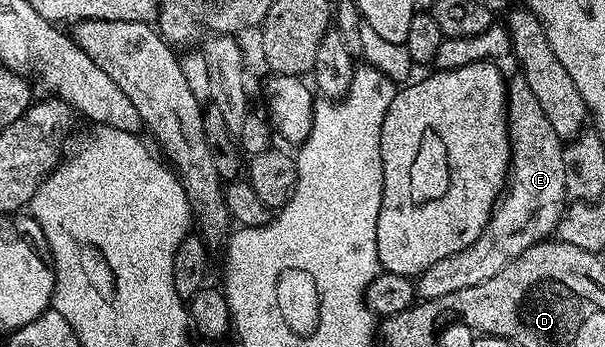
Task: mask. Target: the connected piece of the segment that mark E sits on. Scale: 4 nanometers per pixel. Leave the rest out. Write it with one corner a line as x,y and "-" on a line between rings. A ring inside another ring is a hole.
523,73
508,80
508,133
510,137
510,169
506,193
493,211
491,220
482,236
462,252
430,264
415,279
416,293
421,299
441,298
462,288
474,288
490,276
498,276
506,264
510,264
526,248
551,239
556,225
566,209
568,189
566,188
565,143
561,142
554,124
546,118
538,96
530,90
530,84

